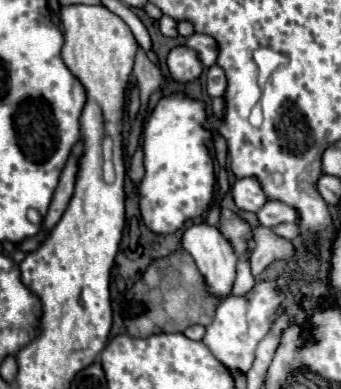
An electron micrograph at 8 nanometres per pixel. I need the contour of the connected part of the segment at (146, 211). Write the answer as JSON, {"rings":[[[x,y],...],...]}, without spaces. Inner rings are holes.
{"rings":[[[172,94],[168,98],[162,98],[144,130],[144,168],[146,174],[140,182],[140,212],[144,224],[158,234],[172,234],[178,228],[184,226],[186,220],[198,218],[214,198],[214,166],[212,156],[204,144],[212,136],[202,124],[206,120],[206,108],[198,100],[190,100],[184,94]]]}

